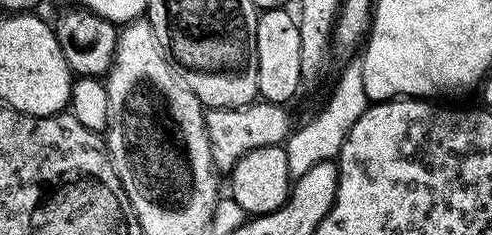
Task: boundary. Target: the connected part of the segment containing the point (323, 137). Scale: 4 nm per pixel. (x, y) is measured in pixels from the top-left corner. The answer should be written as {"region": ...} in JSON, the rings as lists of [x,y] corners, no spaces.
{"region":[[[360,60],[347,62],[345,70],[338,75],[337,82],[333,85],[333,94],[330,95],[329,102],[301,130],[298,128],[290,132],[289,140],[283,146],[290,170],[297,171],[302,167],[340,157],[341,148],[351,127],[359,123],[359,115],[363,115],[370,104],[367,91],[363,91],[363,67]]]}

